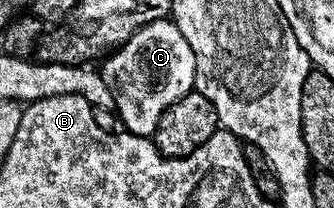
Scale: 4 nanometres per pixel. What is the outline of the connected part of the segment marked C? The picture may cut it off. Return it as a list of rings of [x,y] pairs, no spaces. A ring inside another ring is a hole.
[[[174,21],[145,24],[106,57],[107,63],[101,66],[101,73],[105,84],[112,90],[113,110],[126,133],[154,135],[157,120],[161,120],[165,108],[195,90],[193,48],[189,48]]]

